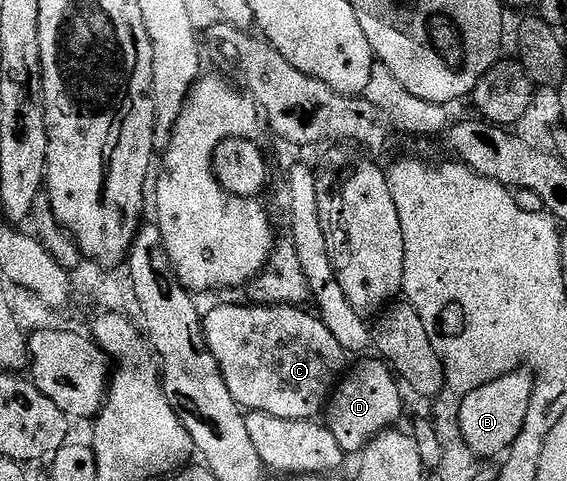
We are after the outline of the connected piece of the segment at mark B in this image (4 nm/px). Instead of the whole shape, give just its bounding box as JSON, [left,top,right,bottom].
[460,370,536,458]

